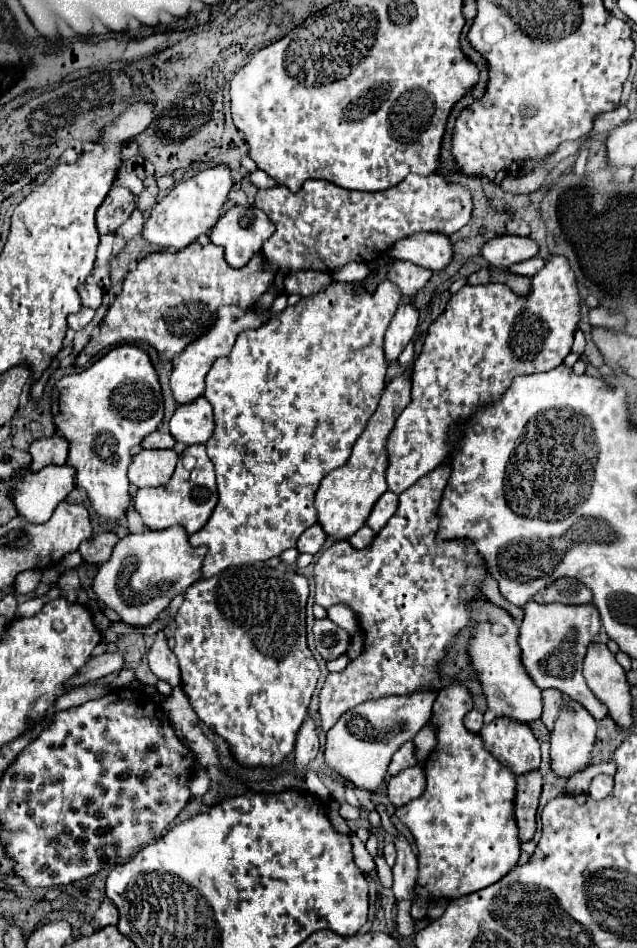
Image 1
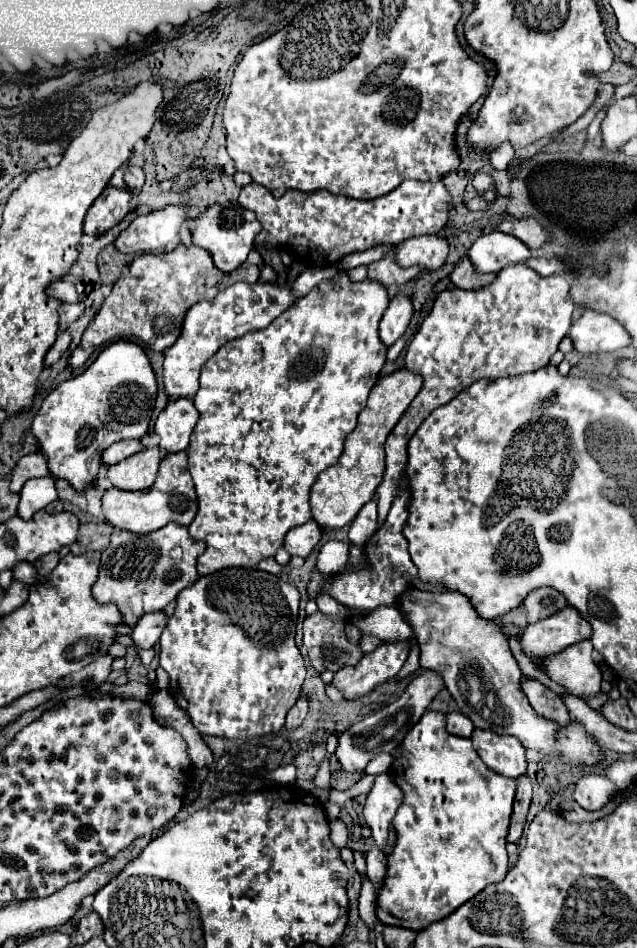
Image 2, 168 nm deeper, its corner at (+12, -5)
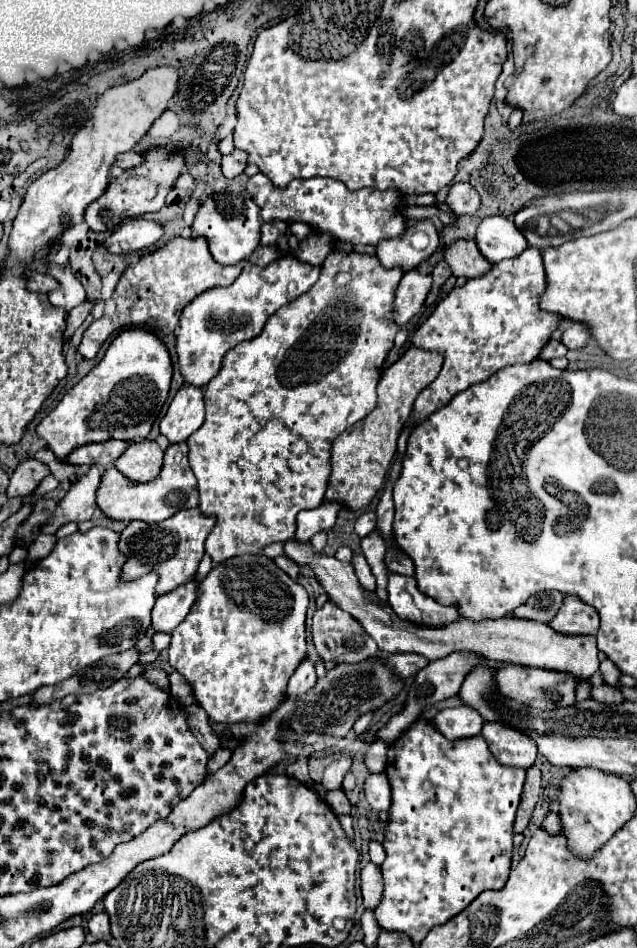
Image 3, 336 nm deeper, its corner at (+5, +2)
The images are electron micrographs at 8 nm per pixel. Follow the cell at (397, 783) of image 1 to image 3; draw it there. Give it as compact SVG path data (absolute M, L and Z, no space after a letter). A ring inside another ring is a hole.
M371 773L365 781L365 797L375 813L389 813L391 809L391 785L385 773Z

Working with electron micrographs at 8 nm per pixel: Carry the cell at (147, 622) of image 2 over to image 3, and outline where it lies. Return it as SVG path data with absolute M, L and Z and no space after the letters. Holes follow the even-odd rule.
M189 581L189 585L181 585L181 589L173 589L173 593L157 597L151 613L151 627L161 633L171 633L187 617L195 601L195 591L197 583Z

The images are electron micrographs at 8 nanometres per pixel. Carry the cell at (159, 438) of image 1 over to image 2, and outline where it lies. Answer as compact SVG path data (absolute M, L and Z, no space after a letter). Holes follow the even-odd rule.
M120 440L114 446L106 448L106 452L102 452L102 464L112 466L112 464L116 464L116 462L120 462L120 460L136 454L142 448L144 446L140 444L140 440Z

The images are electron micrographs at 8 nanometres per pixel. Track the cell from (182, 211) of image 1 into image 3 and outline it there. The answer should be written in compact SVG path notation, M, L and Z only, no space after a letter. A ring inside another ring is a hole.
M133 217L133 219L125 219L107 237L105 247L117 255L119 253L131 253L131 251L139 251L139 249L147 249L147 247L155 245L163 237L163 233L165 233L163 223Z

